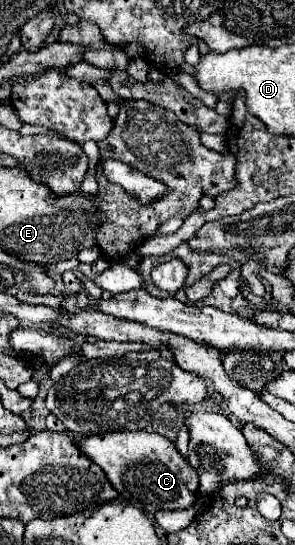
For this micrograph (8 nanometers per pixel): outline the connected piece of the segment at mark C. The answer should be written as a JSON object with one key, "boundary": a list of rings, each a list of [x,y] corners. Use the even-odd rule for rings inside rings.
{"boundary":[[[110,432],[86,436],[78,442],[82,452],[106,472],[118,494],[146,514],[158,510],[184,510],[198,500],[198,474],[176,450],[174,442],[154,432]]]}

